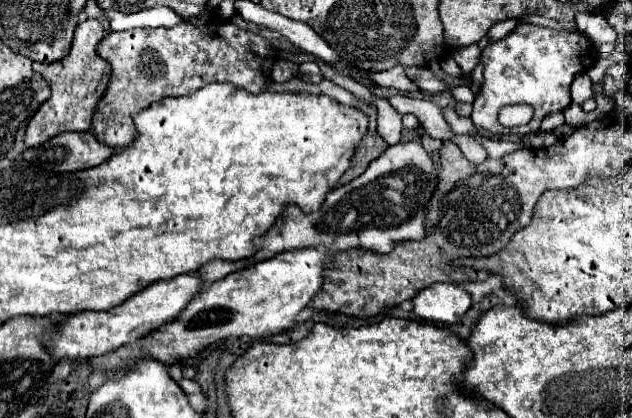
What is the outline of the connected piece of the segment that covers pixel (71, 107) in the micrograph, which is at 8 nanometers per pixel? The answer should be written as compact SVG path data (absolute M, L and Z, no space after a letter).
M84 20L76 26L72 50L64 60L52 62L52 64L40 64L34 62L32 68L46 78L50 84L52 96L36 110L32 120L28 122L24 144L28 148L40 146L46 140L62 134L62 132L84 132L92 126L92 114L96 108L96 102L106 92L106 84L110 78L110 66L106 60L102 60L96 54L96 44L104 38L104 30L98 20Z

